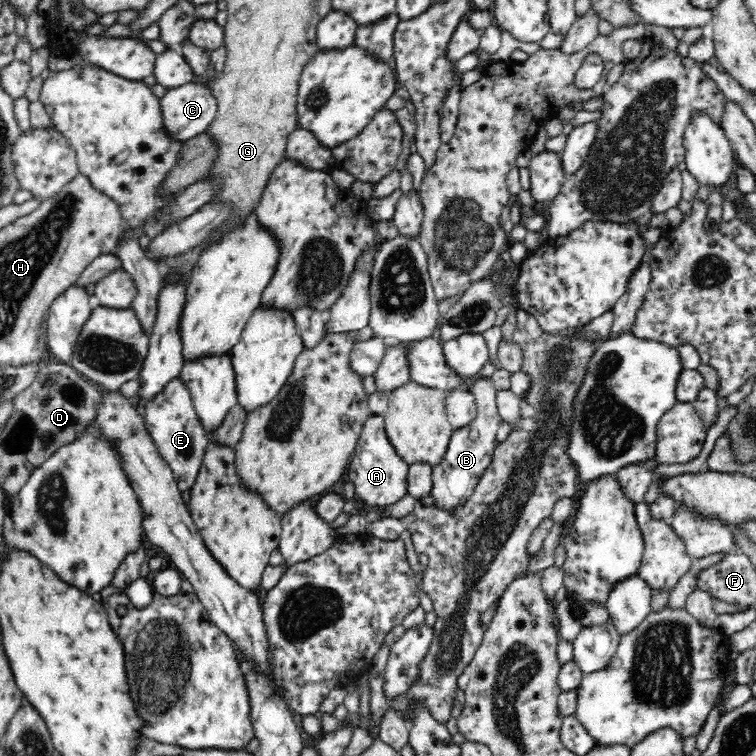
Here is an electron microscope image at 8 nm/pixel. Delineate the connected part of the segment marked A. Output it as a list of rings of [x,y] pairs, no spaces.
[[[370,415],[365,421],[355,454],[347,468],[349,482],[368,506],[388,507],[407,494],[408,464],[396,453],[386,433],[383,415]]]

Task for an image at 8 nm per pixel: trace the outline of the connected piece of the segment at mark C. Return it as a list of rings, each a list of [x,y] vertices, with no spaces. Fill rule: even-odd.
[[[196,81],[167,89],[160,98],[160,105],[164,127],[173,137],[184,142],[206,131],[218,112],[218,101],[211,84]]]

